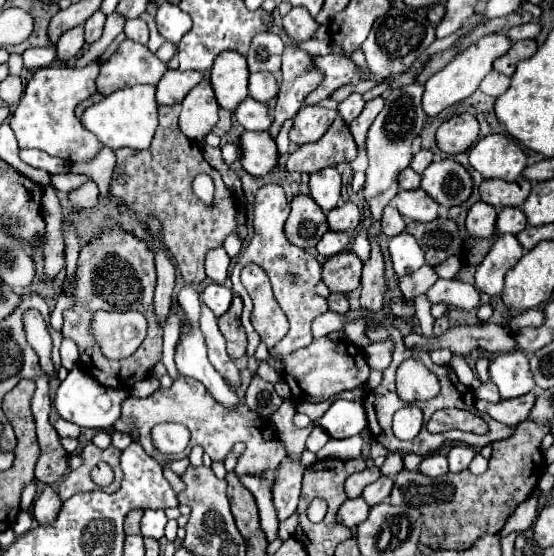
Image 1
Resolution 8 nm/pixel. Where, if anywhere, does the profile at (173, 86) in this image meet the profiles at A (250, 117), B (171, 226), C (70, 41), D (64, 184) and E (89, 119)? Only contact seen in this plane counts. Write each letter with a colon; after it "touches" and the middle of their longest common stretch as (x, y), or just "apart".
A: apart
B: touches (169, 105)
C: apart
D: apart
E: touches (155, 96)

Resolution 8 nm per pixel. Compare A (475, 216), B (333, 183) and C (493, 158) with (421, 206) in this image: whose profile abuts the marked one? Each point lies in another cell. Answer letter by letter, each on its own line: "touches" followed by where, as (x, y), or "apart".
A: apart
B: apart
C: apart

